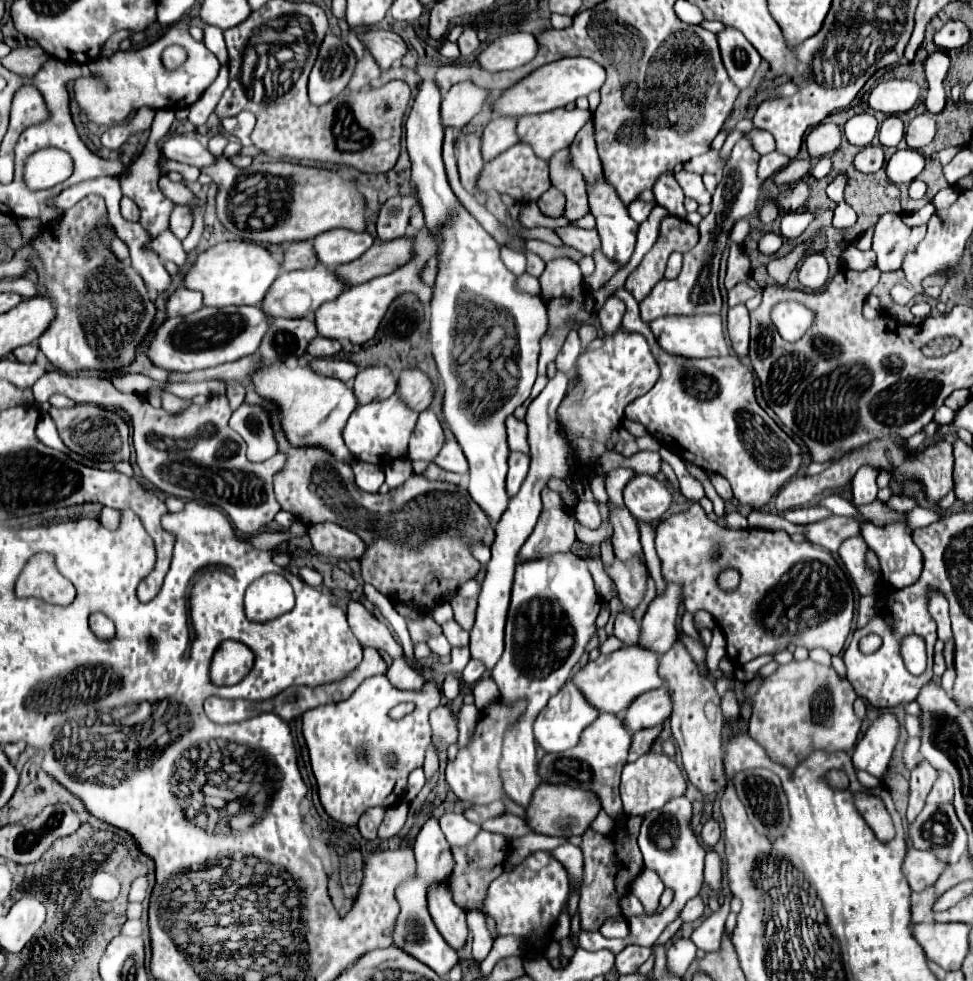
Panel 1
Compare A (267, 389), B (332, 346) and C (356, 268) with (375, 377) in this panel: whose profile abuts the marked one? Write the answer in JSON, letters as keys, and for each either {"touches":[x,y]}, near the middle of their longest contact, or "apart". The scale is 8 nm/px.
{"A":{"touches":[355,396]},"B":"apart","C":"apart"}

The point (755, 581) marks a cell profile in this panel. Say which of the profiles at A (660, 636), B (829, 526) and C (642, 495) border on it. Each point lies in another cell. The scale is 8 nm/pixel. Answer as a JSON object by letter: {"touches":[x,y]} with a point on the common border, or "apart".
{"A":{"touches":[681,590]},"B":{"touches":[822,547]},"C":{"touches":[662,518]}}

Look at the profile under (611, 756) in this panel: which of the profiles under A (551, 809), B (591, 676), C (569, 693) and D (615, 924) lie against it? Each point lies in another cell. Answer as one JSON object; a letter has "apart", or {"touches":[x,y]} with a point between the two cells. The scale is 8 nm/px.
{"A":{"touches":[577,787]},"B":{"touches":[611,713]},"C":{"touches":[578,740]},"D":"apart"}

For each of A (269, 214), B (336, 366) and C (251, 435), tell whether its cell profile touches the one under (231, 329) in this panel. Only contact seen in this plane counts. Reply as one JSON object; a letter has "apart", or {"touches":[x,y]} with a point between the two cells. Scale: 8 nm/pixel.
{"A":"apart","B":"apart","C":"apart"}

